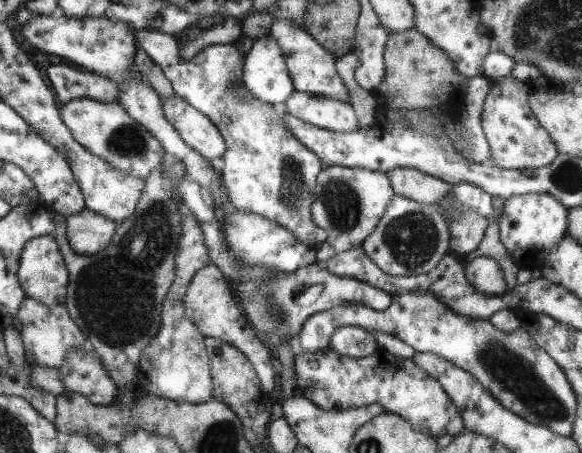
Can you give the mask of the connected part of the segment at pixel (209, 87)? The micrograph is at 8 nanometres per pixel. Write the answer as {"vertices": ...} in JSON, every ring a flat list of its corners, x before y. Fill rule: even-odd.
{"vertices":[[142,29,137,30,134,33,134,41,136,41,137,47,144,49,146,54,163,70,165,77,172,83,174,93,179,96,181,99,184,99,189,105,192,105,197,111,200,111,203,115,206,115,220,131,220,134,223,136,223,139,226,143,226,150,224,153,224,168,221,170,220,174,223,176,224,186,227,188,229,194,229,203,235,209,239,211,245,211,245,213,255,213,263,219,269,219,273,223,277,223,283,229,291,232,292,235,297,239,298,243,303,243,307,247,318,250,323,243,327,240,327,231,320,229,311,221,311,204,313,204,313,192,315,191,315,186,317,185,317,176,321,173,321,170,325,167,324,163,315,155,315,152,311,149,307,149,302,143,299,143,298,139,295,139,290,131,286,130,284,123,282,123,282,113,276,111,275,104,265,103,261,99,253,97,248,91,242,82,242,67,244,64,244,58,238,52,236,48,236,41,232,43,227,43,223,45,210,45,206,48,200,49,198,54,194,55,194,58,191,58,188,62,181,60,178,50,178,42,174,33,163,33,160,31]]}

